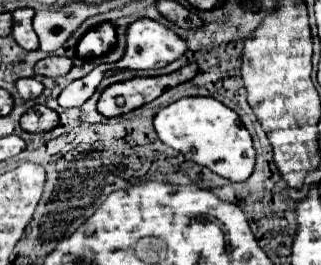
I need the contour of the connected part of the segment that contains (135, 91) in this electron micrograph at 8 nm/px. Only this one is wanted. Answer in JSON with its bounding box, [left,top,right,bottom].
[99,62,197,116]

